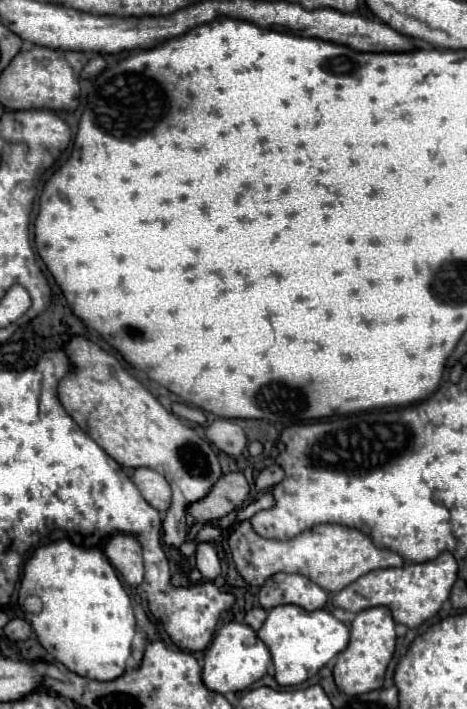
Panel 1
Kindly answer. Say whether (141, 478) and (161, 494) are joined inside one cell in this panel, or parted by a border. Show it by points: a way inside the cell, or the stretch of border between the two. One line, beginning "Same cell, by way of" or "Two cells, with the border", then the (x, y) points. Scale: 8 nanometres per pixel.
Same cell, by way of (156, 478)

